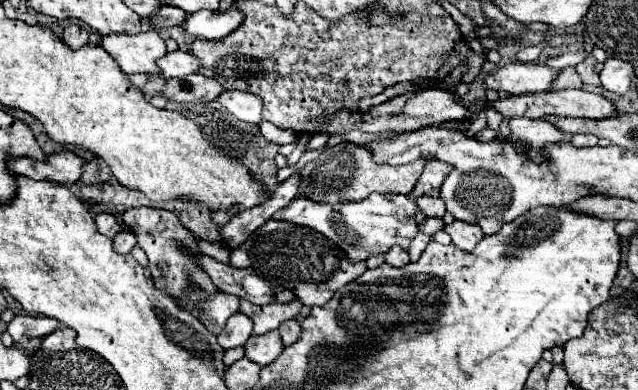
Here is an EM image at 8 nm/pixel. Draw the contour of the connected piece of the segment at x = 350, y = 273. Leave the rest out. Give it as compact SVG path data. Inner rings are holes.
M273 219L259 227L243 245L231 251L229 265L237 269L251 267L259 277L293 291L295 297L307 307L325 305L339 287L355 281L367 269L365 263L349 261L345 253L321 233Z

